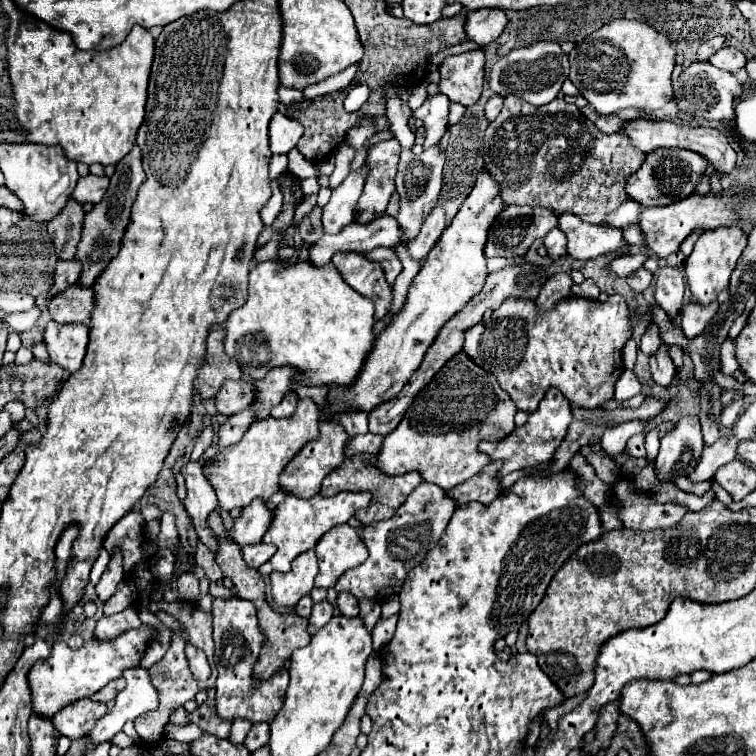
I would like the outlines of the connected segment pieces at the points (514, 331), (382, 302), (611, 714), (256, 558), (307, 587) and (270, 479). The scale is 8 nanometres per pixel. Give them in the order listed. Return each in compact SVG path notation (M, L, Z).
M619 294L609 296L607 302L565 298L549 312L535 310L533 300L527 300L503 302L489 322L471 326L465 332L463 350L497 376L517 410L531 414L551 386L557 386L571 404L581 408L597 408L609 400L623 372L623 346L629 338L627 302Z
M339 252L331 262L353 290L357 290L361 296L369 298L375 304L377 320L389 312L391 288L385 282L379 262L367 260L365 254L359 252Z
M609 702L607 706L603 706L599 722L597 722L597 728L595 728L595 732L597 732L595 742L583 746L585 754L595 754L599 748L607 748L611 744L613 734L617 732L617 718L619 718L619 714L621 714L619 702Z
M249 544L249 546L243 546L241 552L243 552L243 560L251 566L251 568L259 568L261 564L265 564L273 554L275 554L275 546L273 544Z
M308 550L291 562L289 572L271 572L271 596L279 606L295 606L313 588L317 574L315 552Z
M303 398L293 416L279 420L267 416L263 420L253 422L235 446L227 446L219 450L211 460L207 460L203 472L217 492L219 508L245 508L253 498L271 498L281 488L279 478L285 466L299 454L299 450L307 442L319 436L319 418L321 408L311 398Z

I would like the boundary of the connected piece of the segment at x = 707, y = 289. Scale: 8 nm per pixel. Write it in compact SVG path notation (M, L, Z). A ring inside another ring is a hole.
M721 226L715 230L707 230L695 242L693 254L685 262L685 274L689 290L697 304L711 304L717 300L719 292L729 288L729 278L737 266L739 256L747 246L747 234L739 226Z

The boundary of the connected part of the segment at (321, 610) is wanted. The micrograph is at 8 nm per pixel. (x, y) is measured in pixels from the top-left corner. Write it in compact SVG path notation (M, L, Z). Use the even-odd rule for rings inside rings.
M327 600L313 604L313 612L309 616L309 624L313 628L323 628L331 618L333 618L333 606Z

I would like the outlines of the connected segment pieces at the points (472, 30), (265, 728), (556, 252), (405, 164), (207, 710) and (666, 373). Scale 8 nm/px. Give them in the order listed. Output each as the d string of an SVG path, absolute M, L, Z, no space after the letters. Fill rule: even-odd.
M481 8L467 14L465 34L467 40L473 40L479 46L487 46L503 32L505 24L507 24L507 16L503 10Z
M259 722L259 724L253 724L247 738L245 738L245 746L249 752L255 752L257 748L265 746L269 742L269 736L271 736L271 730L269 730L269 724L267 722Z
M559 228L551 230L545 236L543 244L545 244L545 248L547 248L547 252L549 252L551 258L559 260L559 258L565 258L567 256L567 236L563 234L563 230L559 230Z
M431 146L427 150L423 150L421 154L403 154L401 152L401 160L399 160L399 172L395 178L397 184L397 192L401 196L401 210L397 214L399 224L403 226L403 230L407 230L407 240L415 238L423 220L427 218L427 214L435 208L439 192L441 192L441 170L445 164L445 152L441 150L441 146Z
M205 700L201 706L197 706L197 710L189 714L189 718L203 732L209 732L209 734L219 736L219 738L229 736L229 730L219 730L219 716L215 714L215 702L213 700Z
M665 344L651 356L649 366L651 366L651 378L659 386L667 386L675 376L675 364L673 364Z

